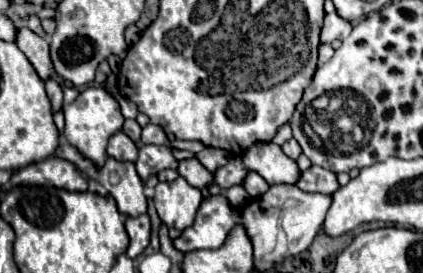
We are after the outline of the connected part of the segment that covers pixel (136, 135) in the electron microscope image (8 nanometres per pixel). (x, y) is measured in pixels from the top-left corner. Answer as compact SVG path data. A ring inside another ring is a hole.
M124 120L124 126L122 126L122 132L126 134L126 136L130 136L136 144L140 144L140 126L138 126L138 122L136 120Z

